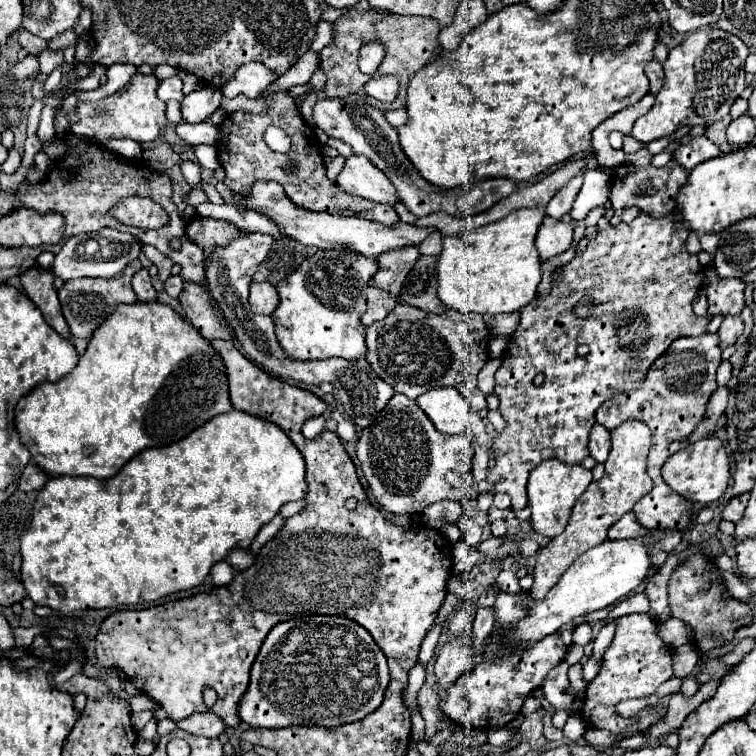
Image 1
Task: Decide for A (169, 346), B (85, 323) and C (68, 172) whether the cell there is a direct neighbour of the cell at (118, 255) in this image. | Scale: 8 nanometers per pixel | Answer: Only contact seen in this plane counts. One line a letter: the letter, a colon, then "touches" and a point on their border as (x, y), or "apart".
A: apart
B: touches (102, 277)
C: touches (107, 227)

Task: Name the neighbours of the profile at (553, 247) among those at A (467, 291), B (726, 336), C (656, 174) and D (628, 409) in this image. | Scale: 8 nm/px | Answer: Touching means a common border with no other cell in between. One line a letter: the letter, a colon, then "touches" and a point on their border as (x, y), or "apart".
A: touches (535, 238)
B: apart
C: apart
D: apart

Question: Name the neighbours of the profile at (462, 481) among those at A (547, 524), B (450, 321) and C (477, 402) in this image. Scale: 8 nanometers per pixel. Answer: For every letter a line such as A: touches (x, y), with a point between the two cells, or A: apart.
A: apart
B: touches (405, 395)
C: apart

